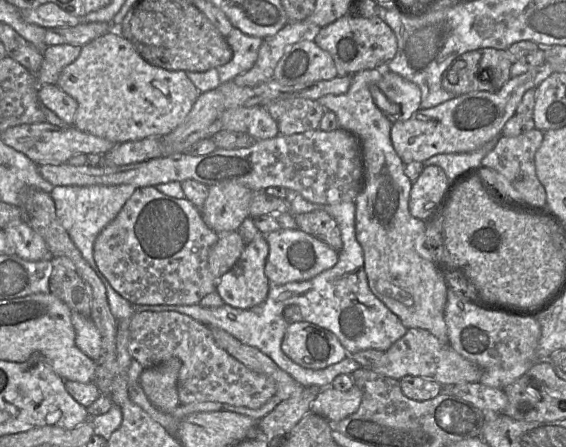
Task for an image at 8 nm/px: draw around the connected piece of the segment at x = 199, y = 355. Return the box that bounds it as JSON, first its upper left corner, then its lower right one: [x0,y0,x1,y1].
[129,311,277,409]

